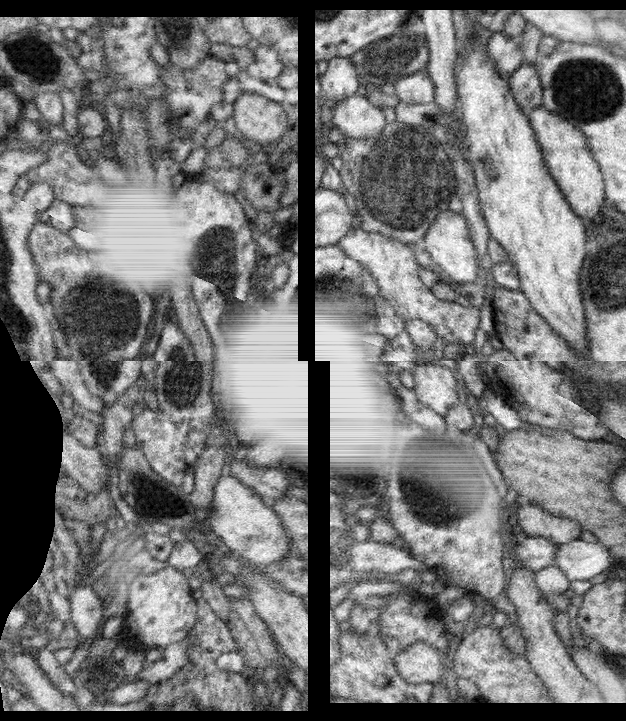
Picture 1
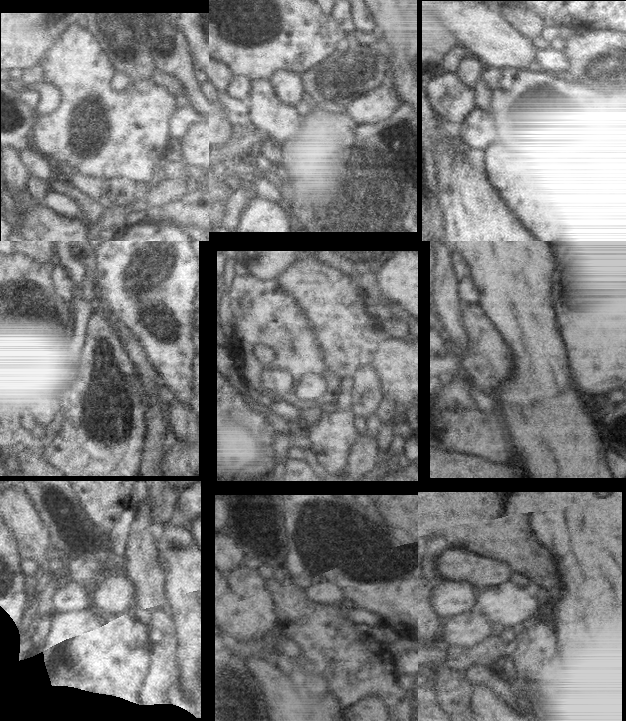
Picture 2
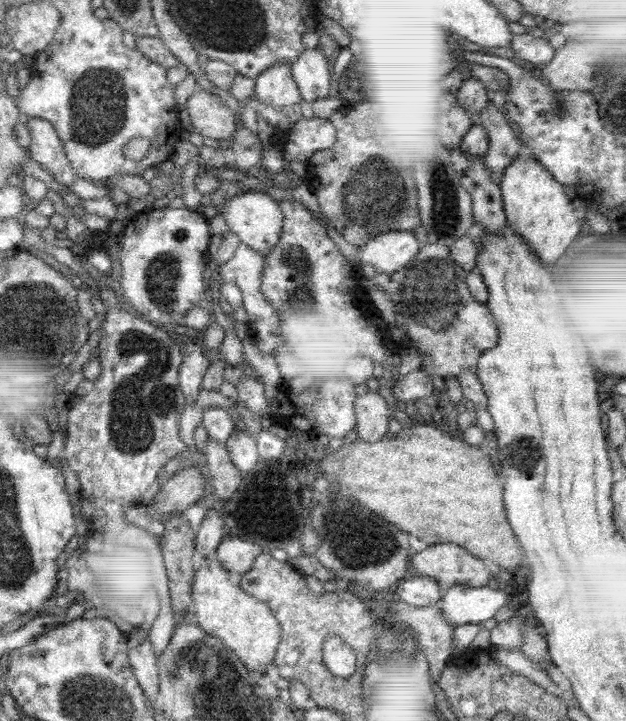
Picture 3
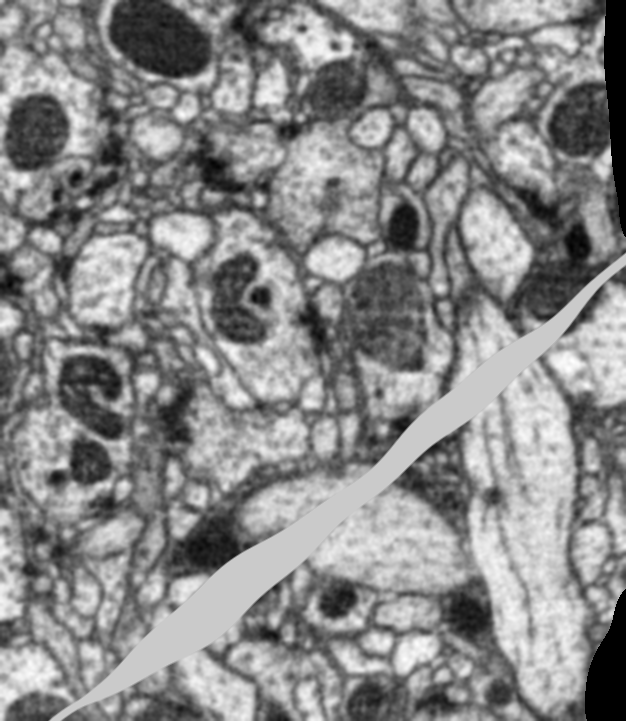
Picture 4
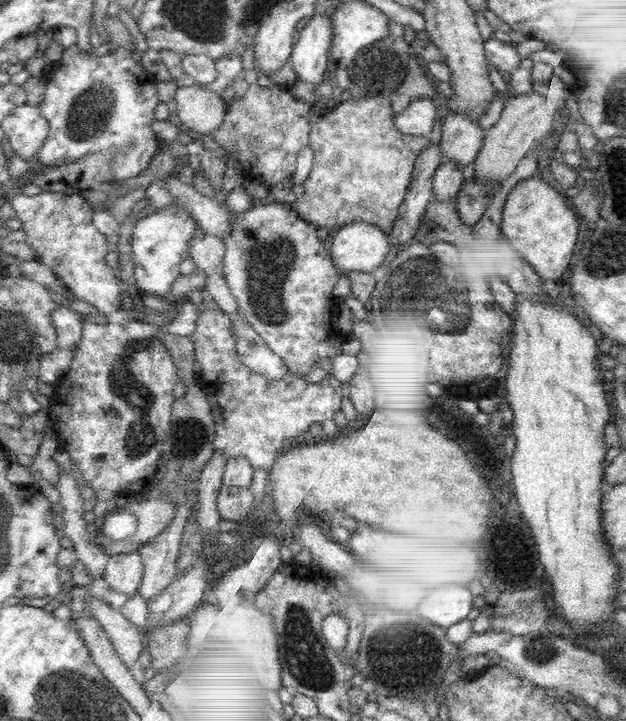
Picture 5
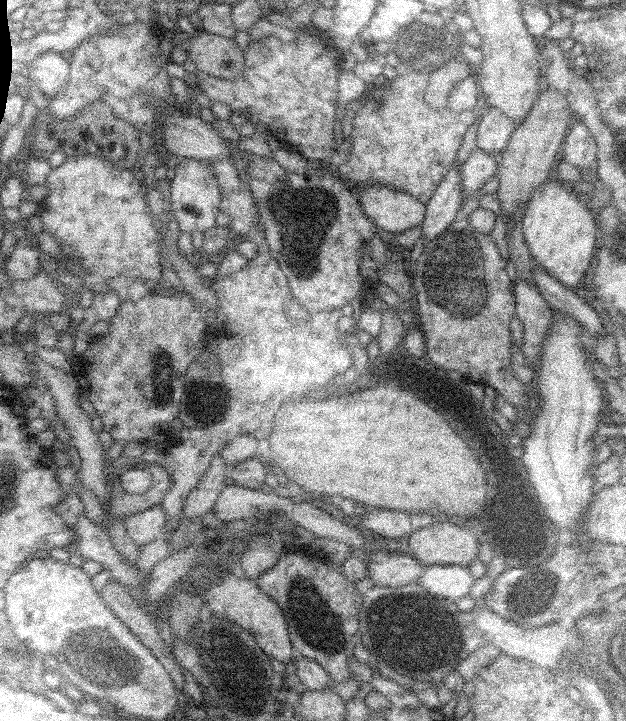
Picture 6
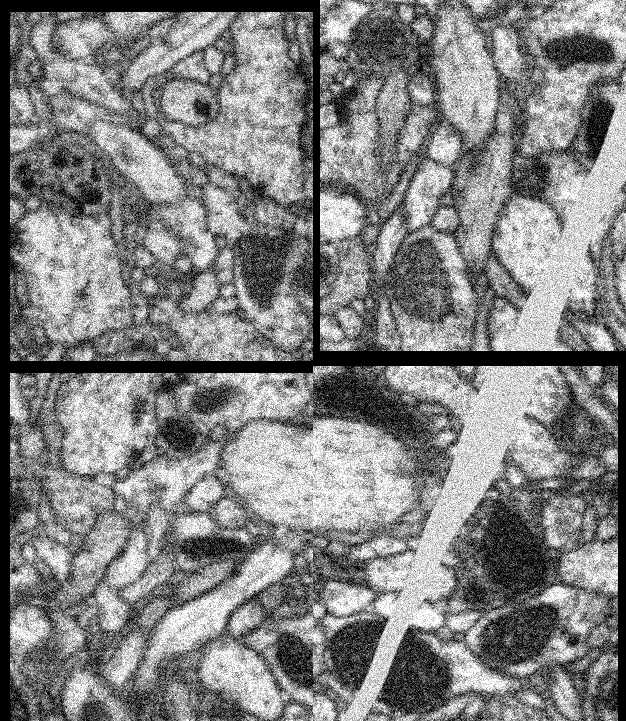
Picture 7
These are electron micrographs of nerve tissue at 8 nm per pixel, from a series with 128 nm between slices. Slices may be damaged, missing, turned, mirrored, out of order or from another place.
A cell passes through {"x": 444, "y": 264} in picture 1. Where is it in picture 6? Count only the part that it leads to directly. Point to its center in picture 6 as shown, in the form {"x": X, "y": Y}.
{"x": 391, "y": 211}

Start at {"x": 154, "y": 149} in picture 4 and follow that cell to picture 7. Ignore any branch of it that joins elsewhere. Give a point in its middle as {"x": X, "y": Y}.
{"x": 186, "y": 101}

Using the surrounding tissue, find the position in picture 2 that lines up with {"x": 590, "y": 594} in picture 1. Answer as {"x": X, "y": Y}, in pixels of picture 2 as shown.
{"x": 528, "y": 637}

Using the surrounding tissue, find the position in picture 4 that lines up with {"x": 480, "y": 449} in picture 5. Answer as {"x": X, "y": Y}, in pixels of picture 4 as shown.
{"x": 436, "y": 507}

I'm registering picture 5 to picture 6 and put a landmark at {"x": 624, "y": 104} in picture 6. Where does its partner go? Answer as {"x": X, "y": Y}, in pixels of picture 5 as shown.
{"x": 597, "y": 113}

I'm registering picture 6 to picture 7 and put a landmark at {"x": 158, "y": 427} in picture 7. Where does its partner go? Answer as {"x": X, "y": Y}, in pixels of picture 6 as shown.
{"x": 187, "y": 394}

